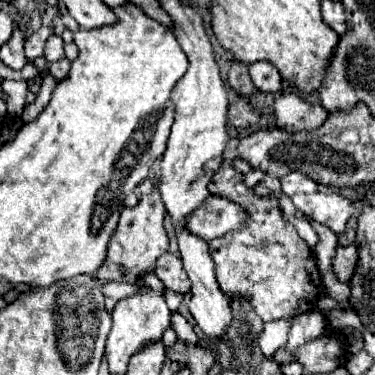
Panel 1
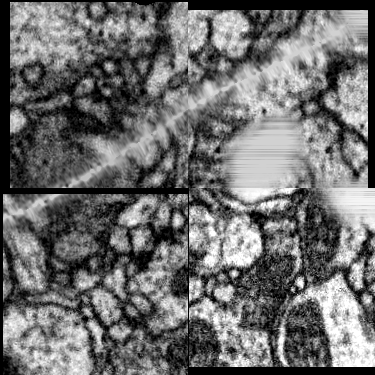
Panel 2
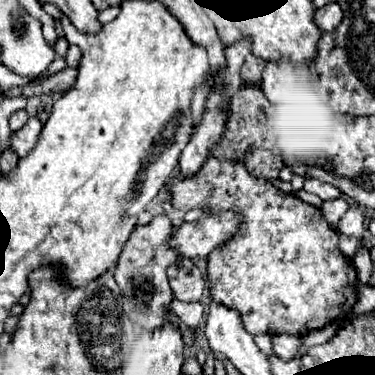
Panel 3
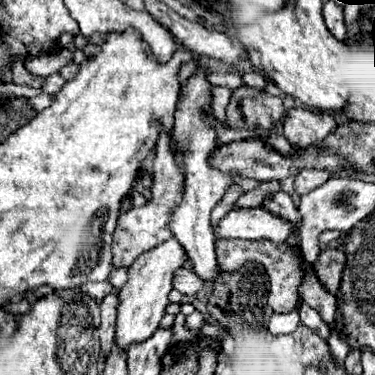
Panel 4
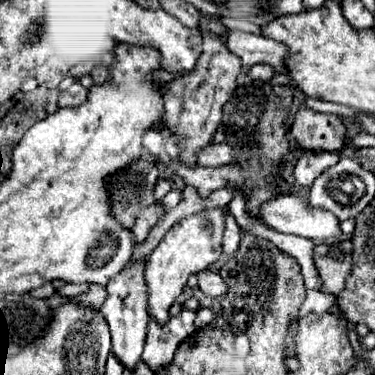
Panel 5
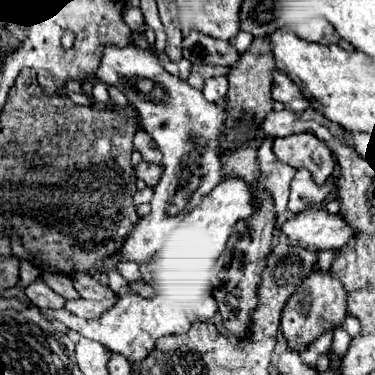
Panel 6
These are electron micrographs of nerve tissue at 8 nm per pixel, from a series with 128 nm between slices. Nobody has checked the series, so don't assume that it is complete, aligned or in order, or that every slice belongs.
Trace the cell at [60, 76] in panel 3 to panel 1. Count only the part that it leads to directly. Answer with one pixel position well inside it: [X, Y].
[58, 70]

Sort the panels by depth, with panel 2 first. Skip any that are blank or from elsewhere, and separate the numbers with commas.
2, 6, 5, 4, 1, 3

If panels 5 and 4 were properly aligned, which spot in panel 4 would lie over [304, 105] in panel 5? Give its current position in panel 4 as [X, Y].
[296, 112]

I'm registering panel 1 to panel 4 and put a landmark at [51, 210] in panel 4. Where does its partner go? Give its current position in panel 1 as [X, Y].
[51, 214]

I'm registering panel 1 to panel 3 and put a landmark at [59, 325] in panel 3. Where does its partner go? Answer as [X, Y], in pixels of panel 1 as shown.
[38, 309]

